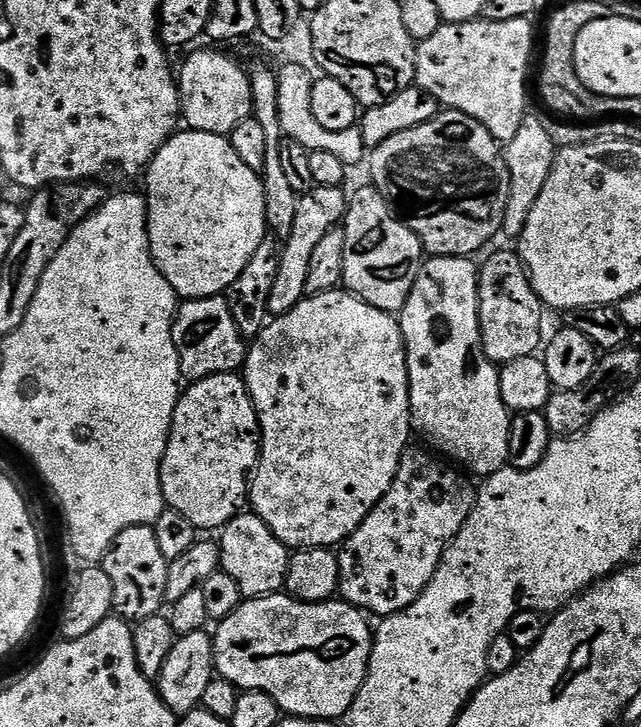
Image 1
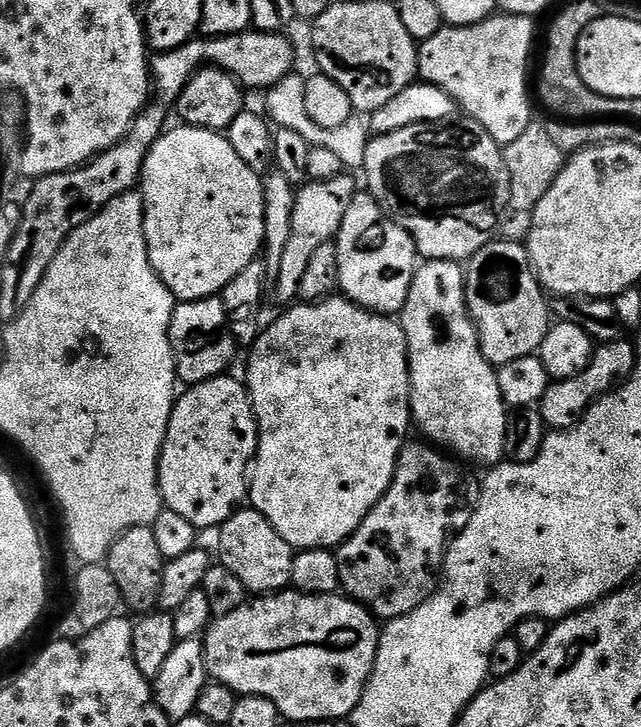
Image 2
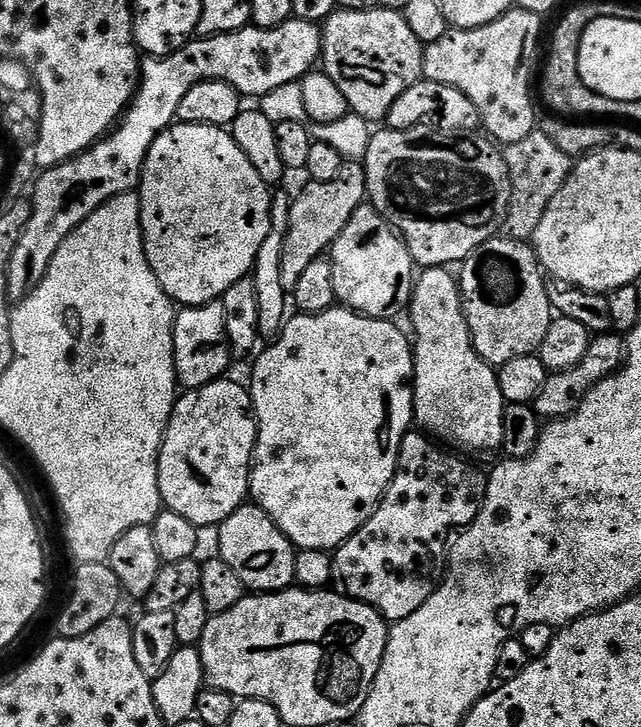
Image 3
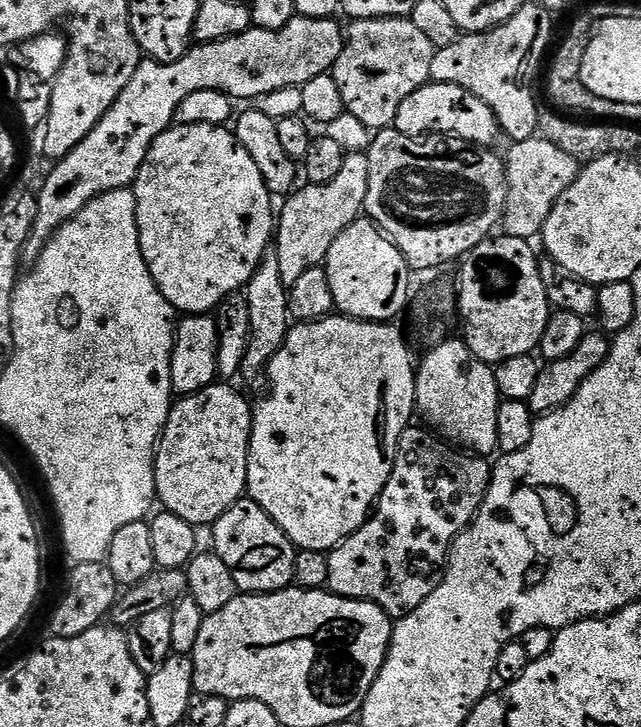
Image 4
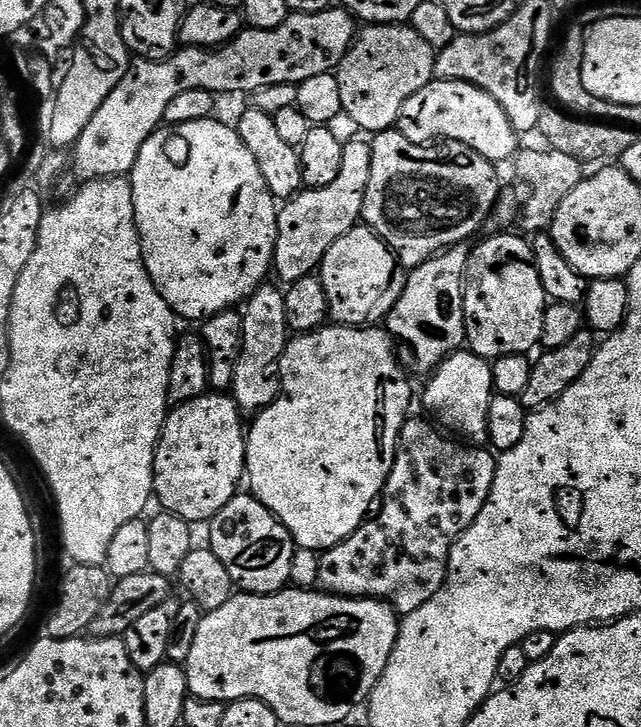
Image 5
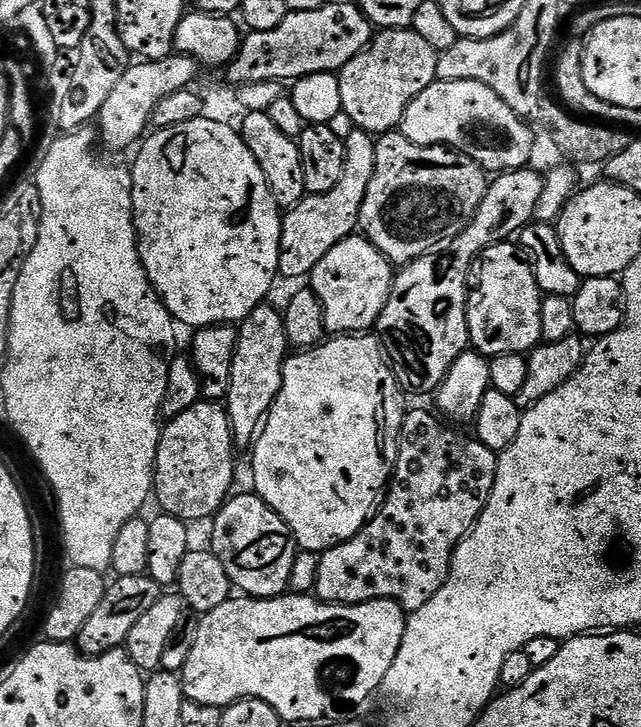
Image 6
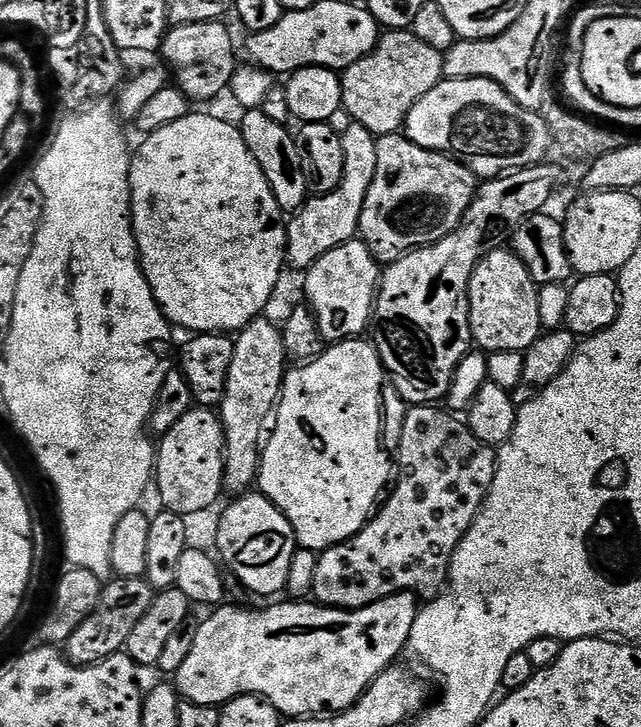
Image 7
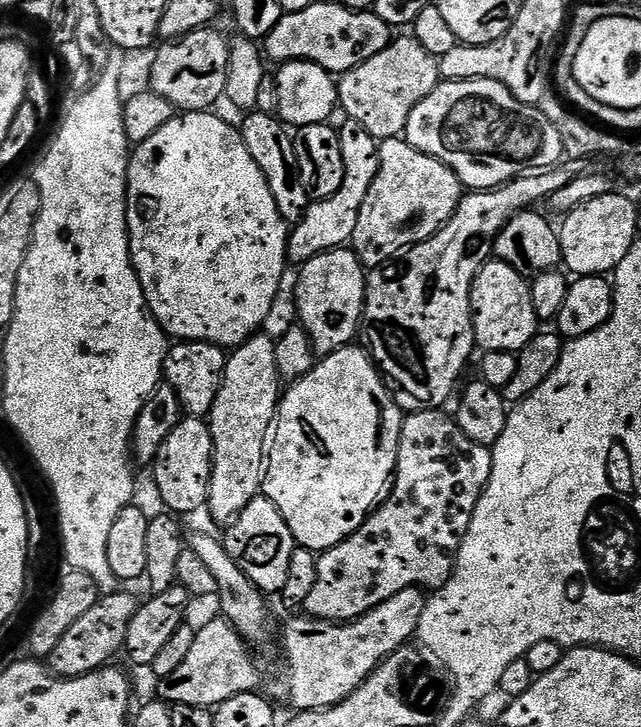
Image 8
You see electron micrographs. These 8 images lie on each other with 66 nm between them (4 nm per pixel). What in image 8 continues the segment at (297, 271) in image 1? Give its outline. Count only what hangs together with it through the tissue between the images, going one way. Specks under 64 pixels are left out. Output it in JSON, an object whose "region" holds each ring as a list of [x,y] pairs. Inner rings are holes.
{"region":[[[345,119],[344,125],[339,125],[338,131],[342,142],[342,162],[344,177],[342,186],[338,186],[338,194],[330,194],[325,200],[312,200],[306,214],[289,231],[288,259],[293,265],[305,264],[323,252],[345,247],[354,234],[354,226],[358,226],[358,214],[362,210],[362,202],[366,202],[366,194],[370,194],[370,186],[374,186],[374,178],[378,178],[380,165],[380,146],[358,122]]]}

